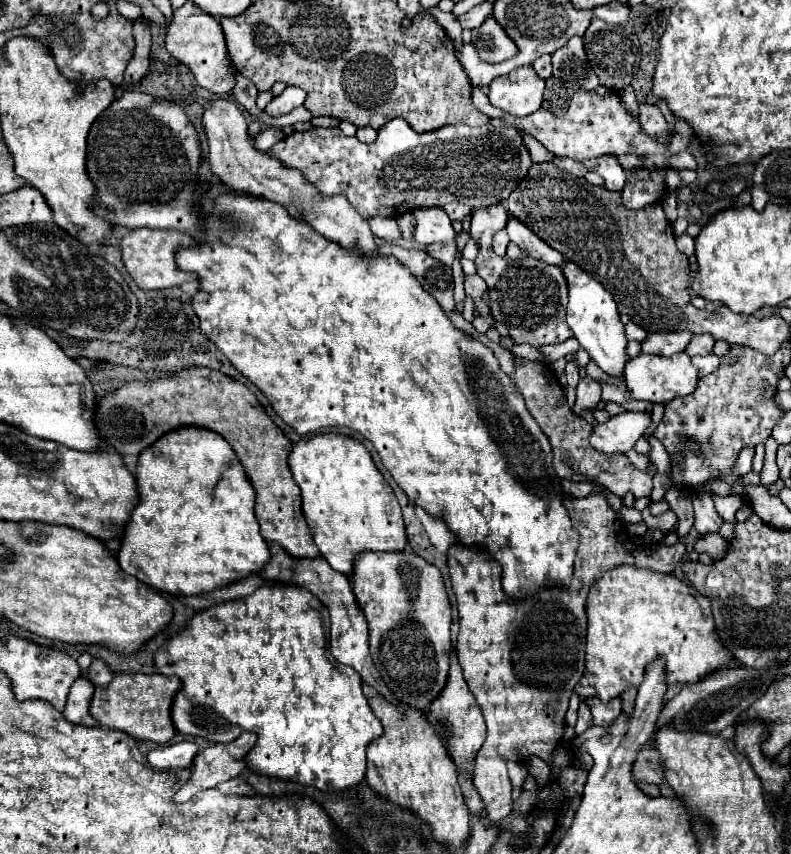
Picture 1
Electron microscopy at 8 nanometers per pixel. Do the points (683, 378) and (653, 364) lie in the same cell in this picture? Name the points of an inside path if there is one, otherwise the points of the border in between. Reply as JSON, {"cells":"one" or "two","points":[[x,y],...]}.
{"cells":"one","points":[[668,374]]}

